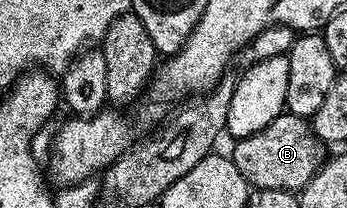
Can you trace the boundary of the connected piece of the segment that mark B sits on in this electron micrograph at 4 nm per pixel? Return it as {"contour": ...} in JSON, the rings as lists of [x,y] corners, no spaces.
{"contour":[[[284,112],[269,127],[257,131],[248,137],[236,140],[231,161],[241,171],[248,186],[261,189],[302,190],[311,176],[319,169],[320,142],[312,134],[312,126],[304,118]]]}

